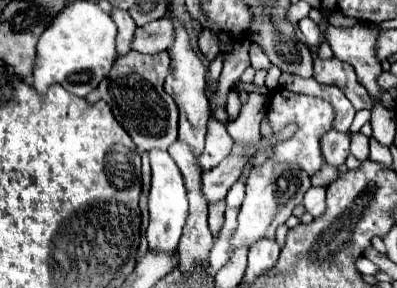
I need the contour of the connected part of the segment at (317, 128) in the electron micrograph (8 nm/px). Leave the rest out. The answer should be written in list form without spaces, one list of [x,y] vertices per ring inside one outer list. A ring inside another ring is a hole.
[[[276,87],[276,89],[278,91],[272,95],[272,101],[268,105],[266,121],[268,121],[268,125],[270,125],[270,129],[274,133],[282,133],[286,125],[294,123],[296,133],[290,139],[278,141],[274,145],[272,161],[276,161],[276,163],[296,163],[300,169],[304,169],[312,177],[326,163],[324,155],[322,155],[322,149],[320,149],[320,139],[334,125],[334,109],[332,109],[332,105],[328,101],[324,101],[320,97],[292,93],[292,91],[286,91],[284,87]]]

